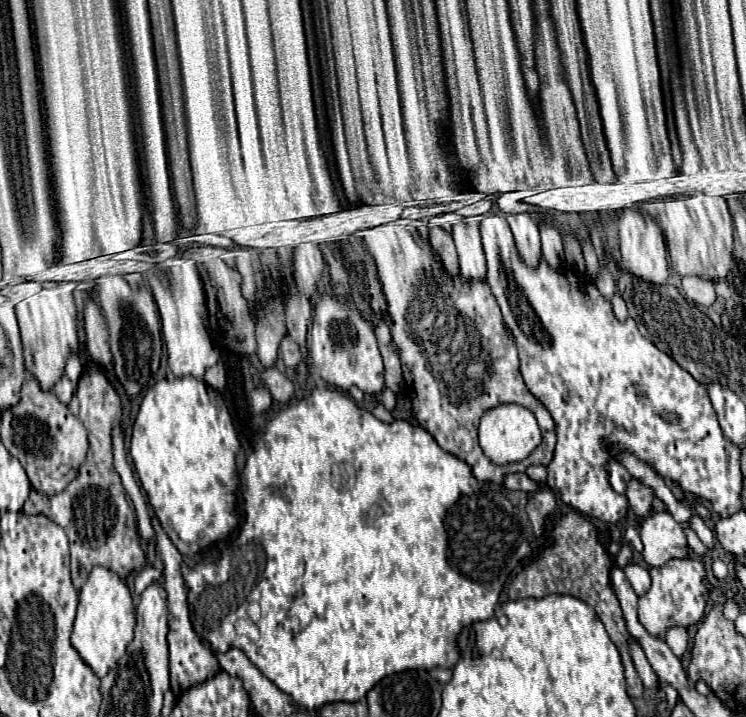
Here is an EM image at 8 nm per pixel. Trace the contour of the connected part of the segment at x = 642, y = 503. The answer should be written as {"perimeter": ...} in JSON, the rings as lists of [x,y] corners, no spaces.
{"perimeter":[[[631,478],[625,490],[625,496],[629,500],[629,510],[635,516],[647,516],[653,510],[653,500],[655,500],[655,492],[653,488],[649,488],[647,484],[643,484],[637,478]]]}

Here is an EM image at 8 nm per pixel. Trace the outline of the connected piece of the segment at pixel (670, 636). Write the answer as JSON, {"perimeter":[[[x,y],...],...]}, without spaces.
{"perimeter":[[[672,626],[665,634],[665,642],[669,644],[669,648],[673,650],[675,656],[683,656],[689,644],[689,636],[687,636],[687,628],[683,626]]]}

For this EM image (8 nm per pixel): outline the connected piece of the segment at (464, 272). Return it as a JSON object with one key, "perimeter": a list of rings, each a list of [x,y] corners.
{"perimeter":[[[457,222],[453,226],[453,240],[457,246],[460,276],[467,280],[485,280],[487,264],[481,246],[479,222]]]}

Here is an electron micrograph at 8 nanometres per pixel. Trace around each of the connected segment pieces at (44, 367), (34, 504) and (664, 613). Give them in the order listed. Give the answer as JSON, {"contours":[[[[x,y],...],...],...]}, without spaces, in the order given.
{"contours":[[[[59,282],[57,286],[43,288],[39,294],[29,296],[15,306],[25,352],[25,368],[39,380],[43,390],[51,390],[55,380],[63,376],[67,356],[71,352],[79,352],[77,310],[73,302],[75,286],[77,282]]],[[[89,362],[85,372],[81,374],[77,390],[69,402],[69,410],[75,418],[83,422],[89,432],[87,458],[81,464],[77,478],[73,478],[73,482],[63,492],[43,496],[33,488],[23,510],[27,514],[41,512],[65,530],[71,544],[71,578],[73,586],[79,590],[85,584],[93,566],[105,566],[121,578],[127,578],[131,572],[139,570],[145,564],[145,552],[139,544],[135,528],[127,526],[127,514],[131,508],[119,474],[113,468],[111,428],[115,422],[121,420],[121,400],[113,384],[105,376],[103,368],[95,362]]],[[[671,560],[671,564],[665,564],[663,568],[651,568],[653,584],[647,594],[639,598],[639,622],[645,626],[645,630],[651,636],[663,638],[663,632],[671,624],[683,624],[691,626],[701,620],[705,614],[705,606],[709,602],[709,590],[703,584],[705,578],[705,566],[701,560]]]]}

